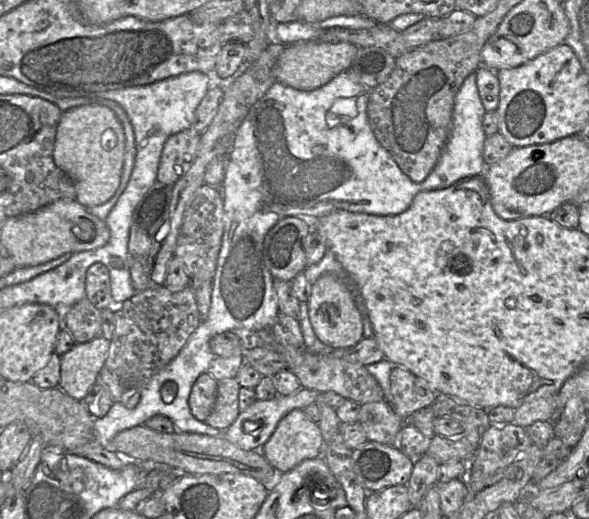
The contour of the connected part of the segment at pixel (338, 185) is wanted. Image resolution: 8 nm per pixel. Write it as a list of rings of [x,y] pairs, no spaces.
[[[346,70],[312,91],[298,90],[276,81],[250,109],[235,132],[229,164],[222,183],[224,232],[208,315],[202,319],[178,355],[142,387],[141,401],[135,408],[129,409],[123,402],[115,402],[104,417],[95,419],[96,440],[101,446],[107,447],[121,431],[144,425],[156,415],[172,419],[179,432],[223,437],[221,429],[201,422],[193,416],[189,407],[189,396],[198,377],[208,371],[216,357],[209,346],[215,335],[237,329],[272,329],[275,324],[279,312],[278,300],[273,276],[264,259],[263,243],[267,233],[280,220],[294,216],[314,225],[320,218],[338,210],[371,215],[396,215],[405,211],[419,192],[445,189],[461,179],[483,175],[486,168],[483,149],[487,137],[483,130],[483,118],[487,112],[478,92],[475,73],[465,79],[457,92],[449,138],[436,166],[420,183],[413,182],[376,139],[367,115],[370,91],[357,80],[354,73]]]

